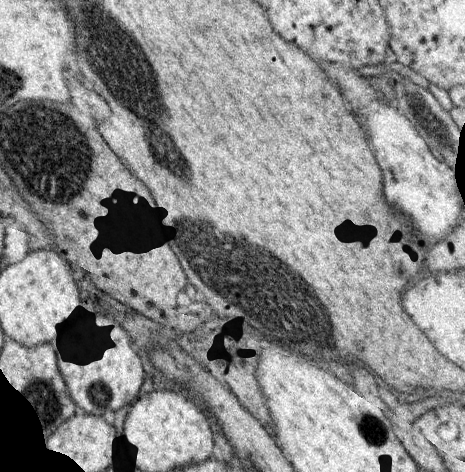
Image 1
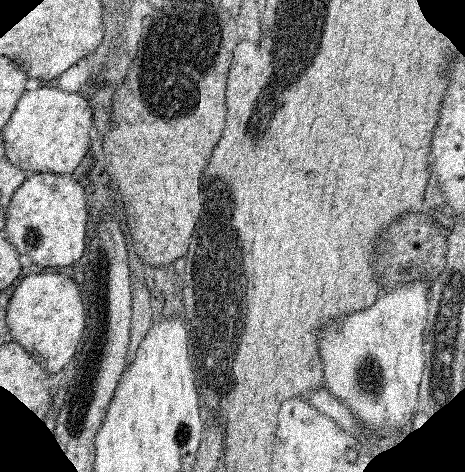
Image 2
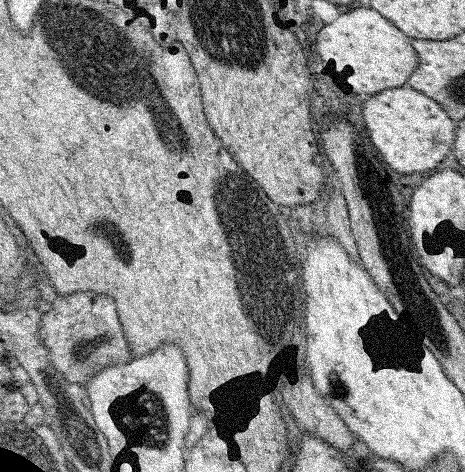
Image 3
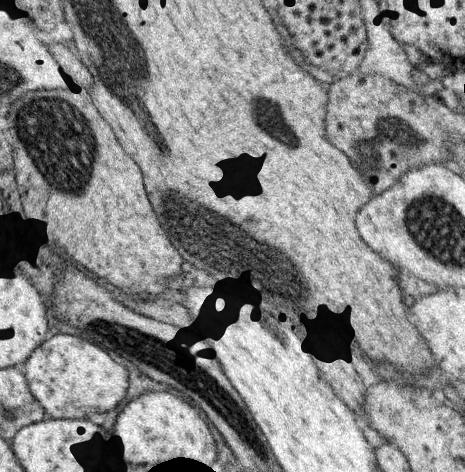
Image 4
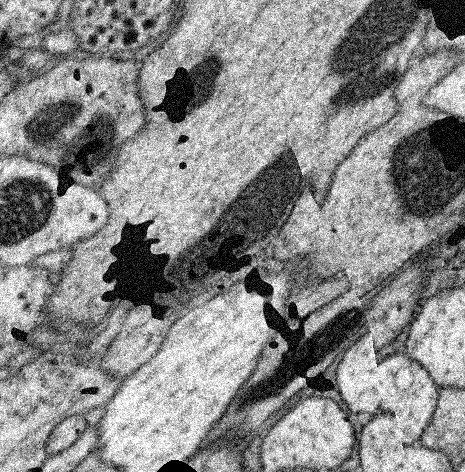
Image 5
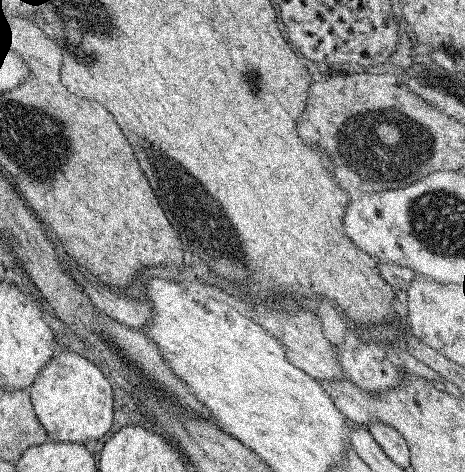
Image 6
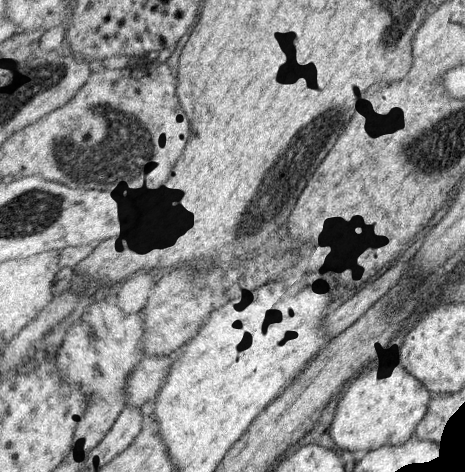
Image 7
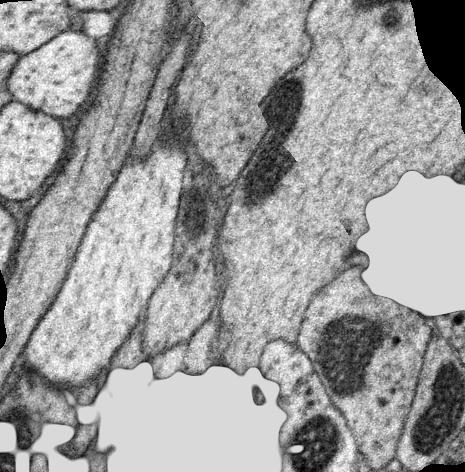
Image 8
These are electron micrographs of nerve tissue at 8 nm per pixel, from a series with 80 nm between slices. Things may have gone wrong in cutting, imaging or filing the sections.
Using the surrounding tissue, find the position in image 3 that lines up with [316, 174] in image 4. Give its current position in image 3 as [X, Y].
[151, 286]

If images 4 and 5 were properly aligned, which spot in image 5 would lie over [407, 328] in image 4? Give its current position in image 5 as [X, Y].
[52, 302]

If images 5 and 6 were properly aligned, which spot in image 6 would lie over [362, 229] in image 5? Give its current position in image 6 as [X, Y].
[109, 212]

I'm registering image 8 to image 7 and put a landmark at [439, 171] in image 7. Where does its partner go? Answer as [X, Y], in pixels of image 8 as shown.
[219, 3]

